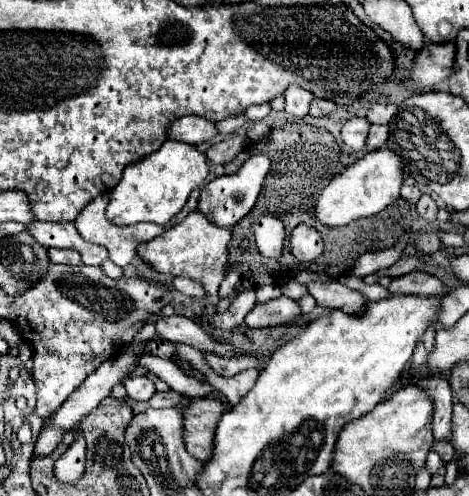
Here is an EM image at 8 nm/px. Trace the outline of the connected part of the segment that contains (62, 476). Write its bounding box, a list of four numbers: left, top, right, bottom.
[54,432,86,480]

